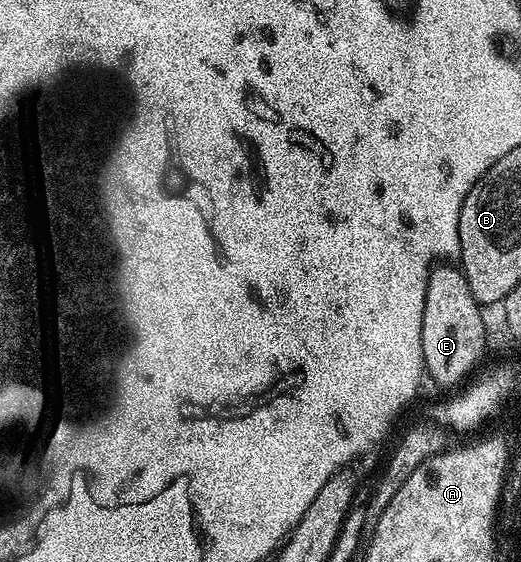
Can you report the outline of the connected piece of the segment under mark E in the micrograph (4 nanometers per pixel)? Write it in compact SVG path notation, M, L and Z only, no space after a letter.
M442 262L430 269L424 294L424 322L420 326L425 375L429 379L431 376L436 383L443 384L446 388L453 384L461 385L486 352L486 320L482 317L483 309L472 294L461 267L454 265L453 268L452 265L450 262Z

